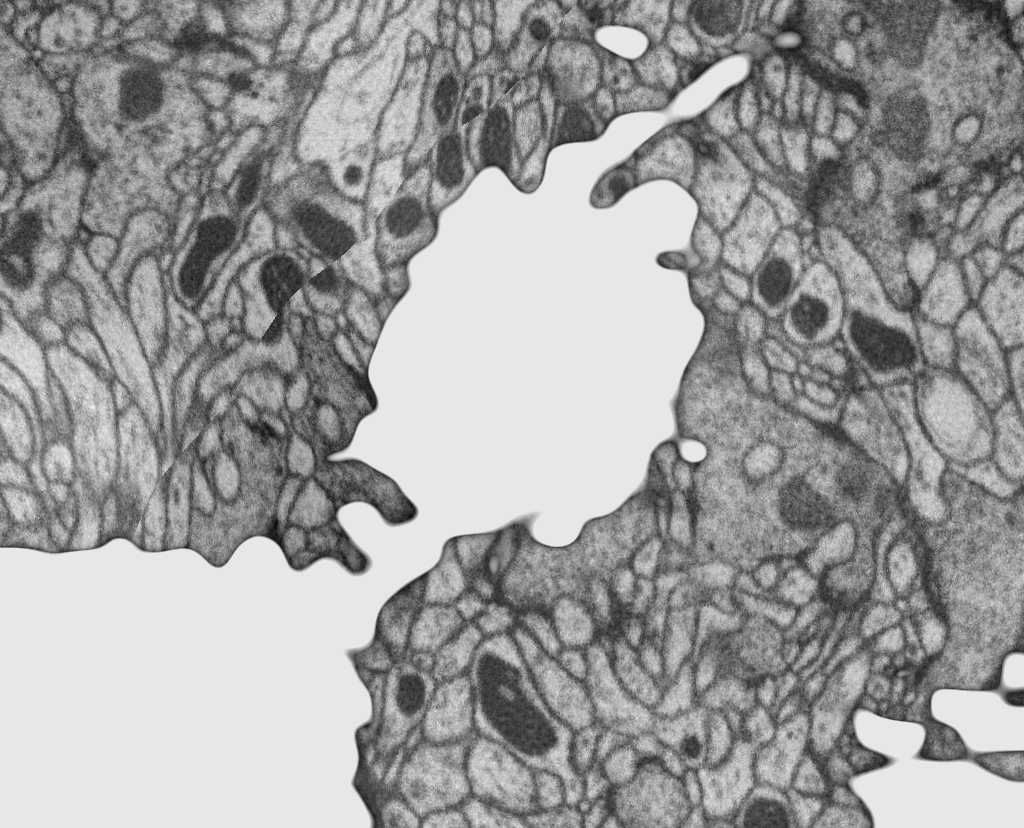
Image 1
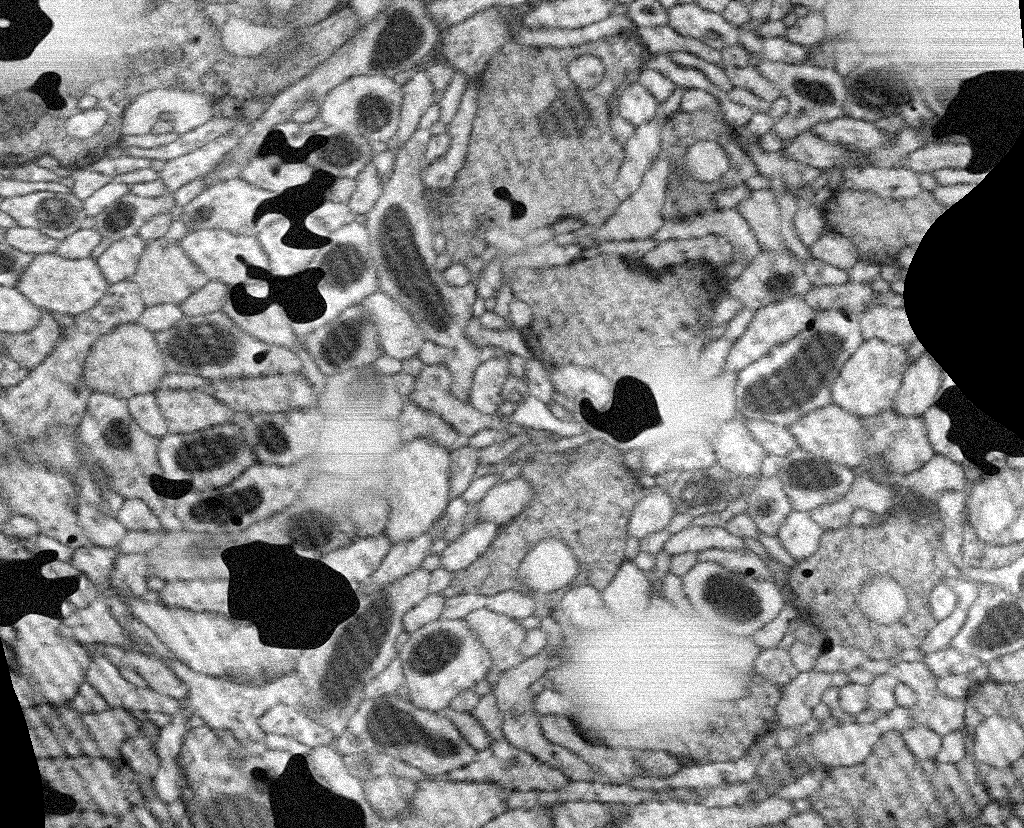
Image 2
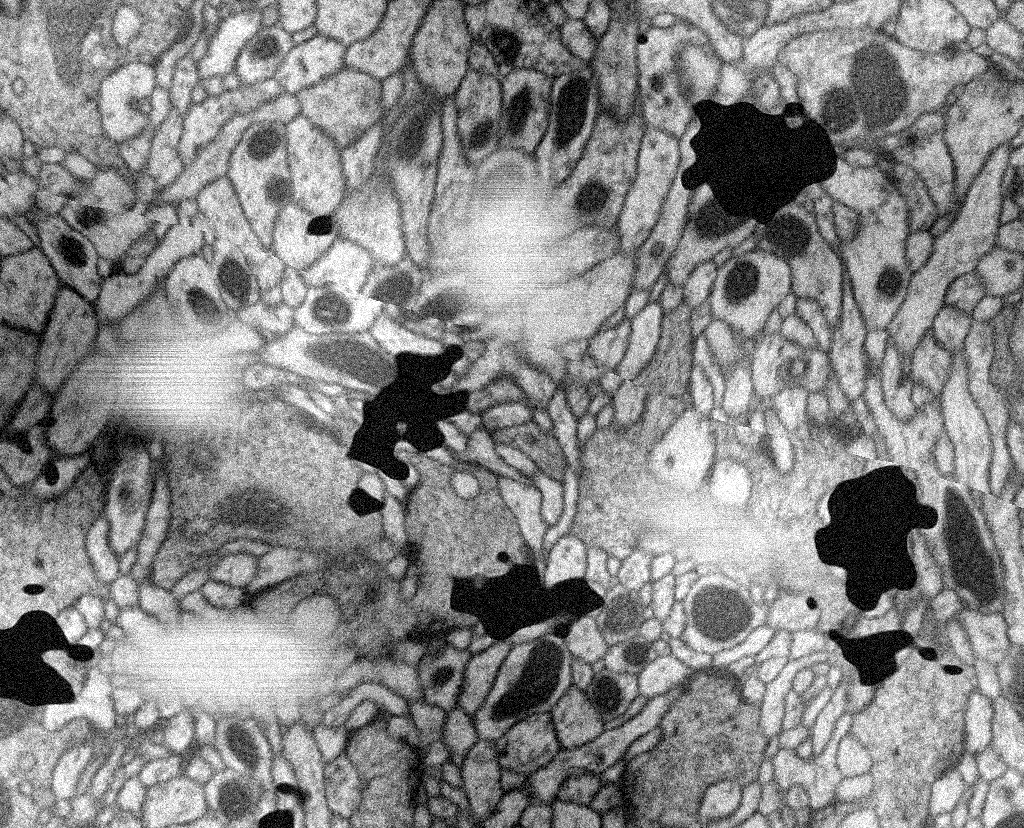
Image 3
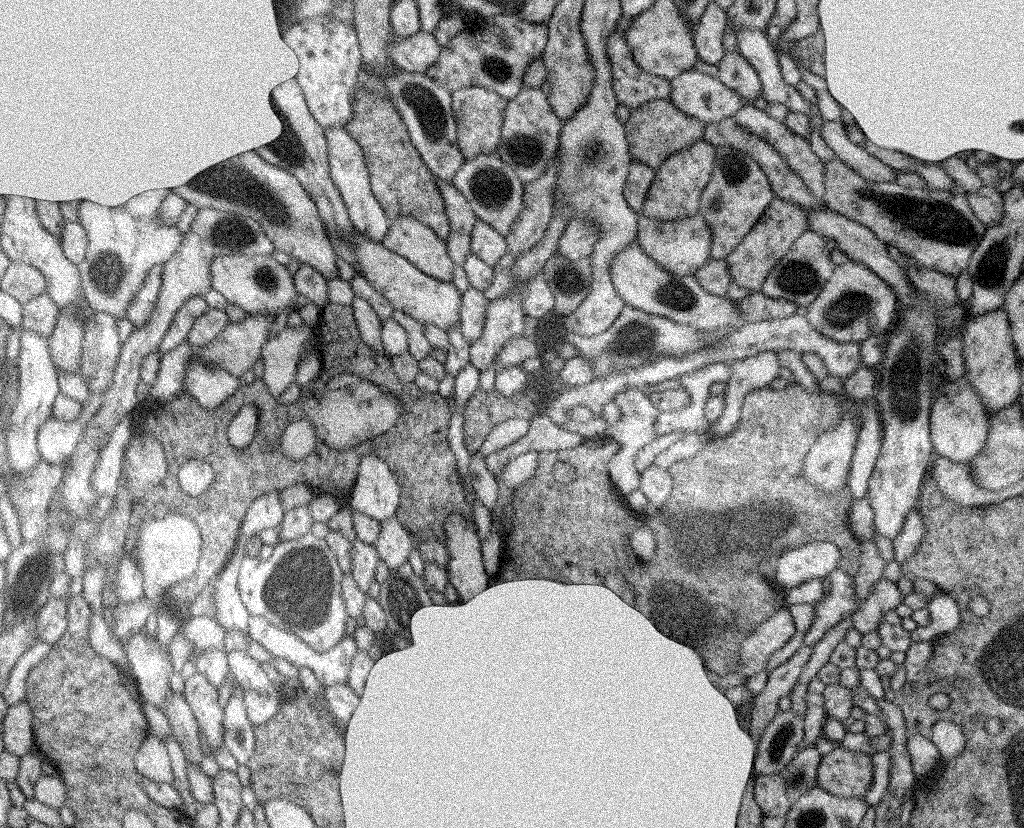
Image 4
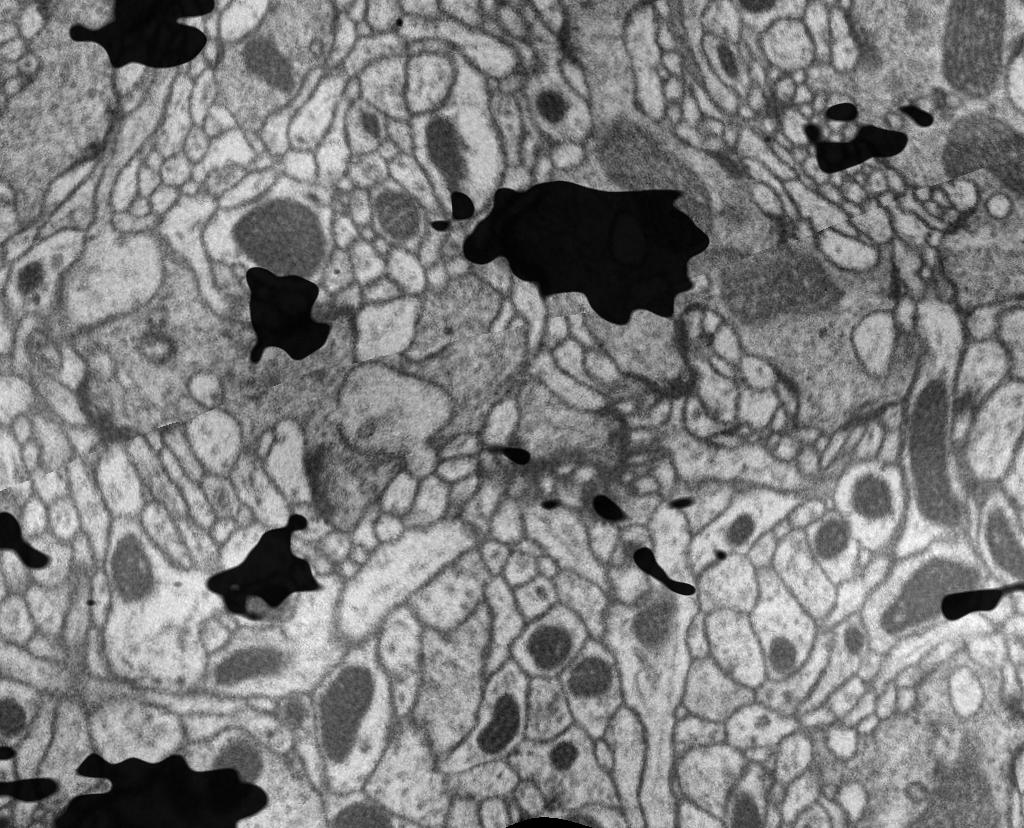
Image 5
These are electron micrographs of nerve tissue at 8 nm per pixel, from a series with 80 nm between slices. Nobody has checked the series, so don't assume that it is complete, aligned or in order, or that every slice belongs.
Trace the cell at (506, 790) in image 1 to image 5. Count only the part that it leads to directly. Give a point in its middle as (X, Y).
(427, 76)

